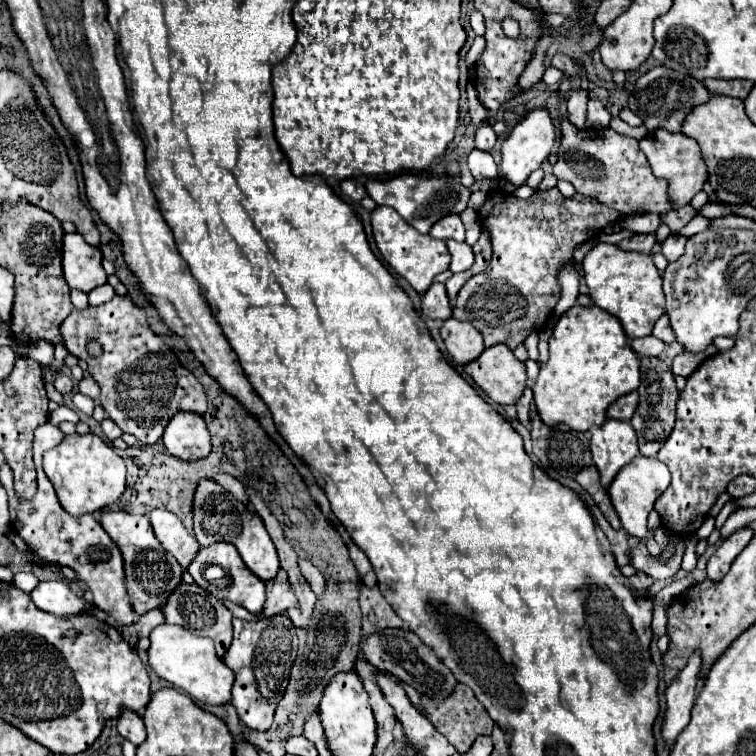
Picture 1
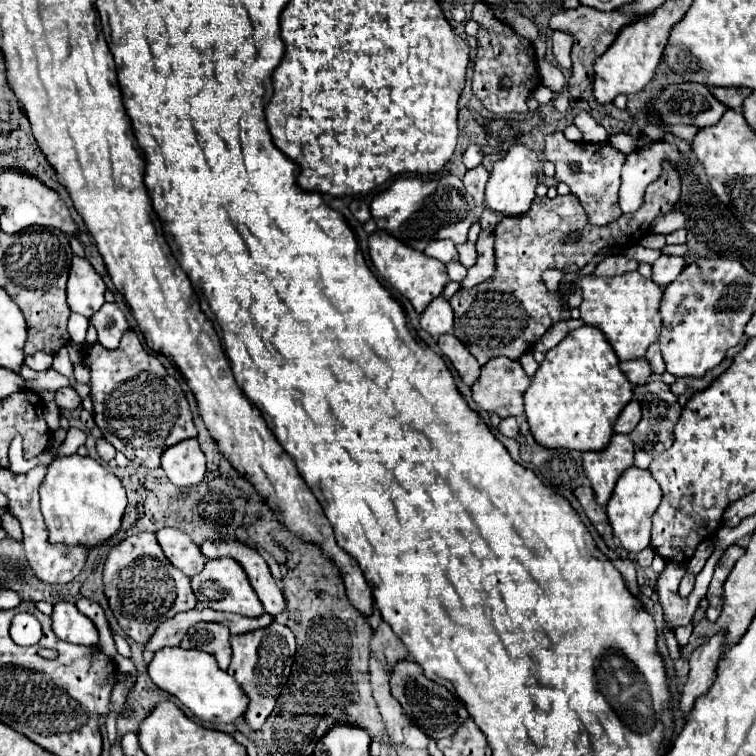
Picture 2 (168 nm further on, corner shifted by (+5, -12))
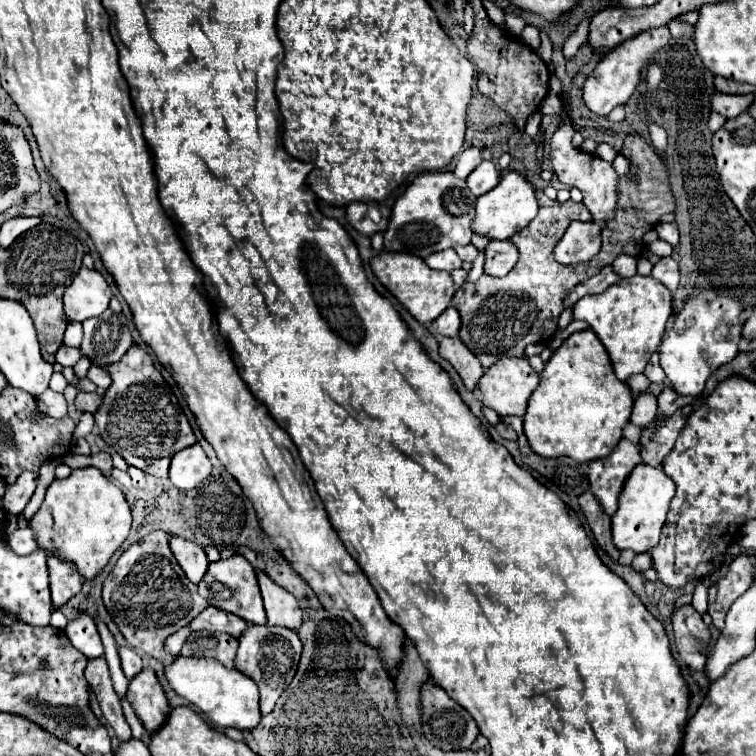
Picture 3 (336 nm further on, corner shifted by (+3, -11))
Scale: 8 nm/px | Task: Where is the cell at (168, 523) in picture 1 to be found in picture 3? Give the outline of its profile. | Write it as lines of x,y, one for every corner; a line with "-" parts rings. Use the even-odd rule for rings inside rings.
170,537
170,549
178,565
184,569
186,577
192,583
200,583
200,579
208,569
208,557
204,553
204,547
182,537

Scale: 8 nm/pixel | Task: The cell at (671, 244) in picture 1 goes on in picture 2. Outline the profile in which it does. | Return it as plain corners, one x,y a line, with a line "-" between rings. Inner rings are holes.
662,254
652,264
652,280
660,288
666,288
666,284
676,280
676,276
682,272
682,268
684,268
684,258
682,256
664,256

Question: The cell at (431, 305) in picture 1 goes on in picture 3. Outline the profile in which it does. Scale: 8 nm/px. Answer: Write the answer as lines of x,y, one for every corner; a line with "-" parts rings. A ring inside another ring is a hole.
452,305
432,323
428,323
428,331
436,337
456,337
458,329
460,329
460,315

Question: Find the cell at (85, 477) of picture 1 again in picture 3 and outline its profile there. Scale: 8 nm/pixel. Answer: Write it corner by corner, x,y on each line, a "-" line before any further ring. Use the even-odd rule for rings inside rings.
96,467
72,469
66,479
54,479
30,527
40,537
40,547
72,561
84,579
94,577
110,561
130,531
130,507
124,493

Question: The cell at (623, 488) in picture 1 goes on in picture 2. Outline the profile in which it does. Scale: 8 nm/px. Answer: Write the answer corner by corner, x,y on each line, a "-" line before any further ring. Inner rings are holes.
632,466
622,474
622,480
618,480
618,484
614,488
614,496
610,498
610,502
606,506
606,512
608,512
608,520
614,530
614,536
620,540
624,550
638,554
640,550
648,548
652,514
660,506
660,500
662,500
660,484
652,478
652,474
648,470
640,470
640,468

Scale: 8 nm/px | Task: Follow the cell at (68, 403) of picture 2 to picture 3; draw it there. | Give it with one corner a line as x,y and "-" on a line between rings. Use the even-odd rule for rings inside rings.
78,391
76,399
74,399
74,405
76,405
76,409
80,409
80,411
90,411
90,413
94,413
96,407
100,405
100,399
102,399
102,397
100,397
98,393

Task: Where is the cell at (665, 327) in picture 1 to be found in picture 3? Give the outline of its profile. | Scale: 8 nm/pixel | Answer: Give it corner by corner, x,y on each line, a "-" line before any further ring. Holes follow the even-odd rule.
654,353
654,355
650,357
650,361
648,361
646,369
644,369
644,375
646,375
652,383
662,383
662,379
666,377
666,375
664,375
664,371
662,371
662,367
660,367
658,353

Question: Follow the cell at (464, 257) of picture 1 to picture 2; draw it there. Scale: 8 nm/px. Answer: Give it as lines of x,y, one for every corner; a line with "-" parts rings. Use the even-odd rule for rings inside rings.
454,262
454,264
448,264
446,266
448,270
448,278
454,280
454,282
462,282
466,278
466,268
460,264
460,262

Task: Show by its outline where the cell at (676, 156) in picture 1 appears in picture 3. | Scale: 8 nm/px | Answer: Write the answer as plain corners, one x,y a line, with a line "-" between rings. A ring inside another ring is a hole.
618,153
618,157
614,159
614,167
616,167
616,173
618,173
620,177
626,177
628,171
632,169
632,161
630,161
628,157
624,157
622,153

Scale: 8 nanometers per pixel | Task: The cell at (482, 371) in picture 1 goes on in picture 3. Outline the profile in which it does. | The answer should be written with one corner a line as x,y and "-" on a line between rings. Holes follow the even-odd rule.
518,357
498,359
498,363
488,367
478,381
478,389
482,391
482,405
494,409
500,417
506,415
522,417
526,413
528,399
536,387
538,387
538,373
532,371
526,359
518,359

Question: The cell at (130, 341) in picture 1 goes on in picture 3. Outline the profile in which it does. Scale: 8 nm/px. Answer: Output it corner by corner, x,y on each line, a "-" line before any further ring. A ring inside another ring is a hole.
132,345
118,363
102,365
112,383
94,413
100,437
126,459
128,465
154,477
168,477
168,465
174,453
196,443
196,435
162,373
154,367
152,357
138,345

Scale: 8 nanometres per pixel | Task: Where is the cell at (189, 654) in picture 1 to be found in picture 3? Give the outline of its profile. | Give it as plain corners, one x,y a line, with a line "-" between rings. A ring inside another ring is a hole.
178,655
172,665
164,667
164,675
176,695
196,705
216,727
236,727
244,731
254,729
260,723
256,683
236,669
226,669
218,659

